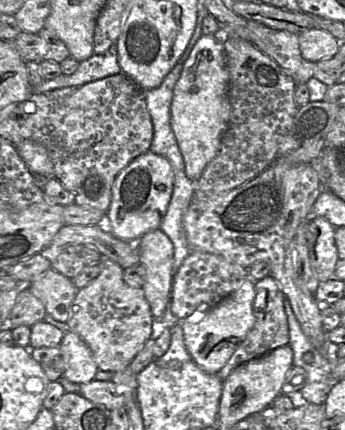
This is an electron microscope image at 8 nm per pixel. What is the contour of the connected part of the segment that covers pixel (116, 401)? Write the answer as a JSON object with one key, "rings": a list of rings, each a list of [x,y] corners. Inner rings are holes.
{"rings":[[[93,380],[79,384],[80,394],[89,401],[104,405],[110,412],[124,408],[132,398],[132,392],[126,386],[113,381]]]}

